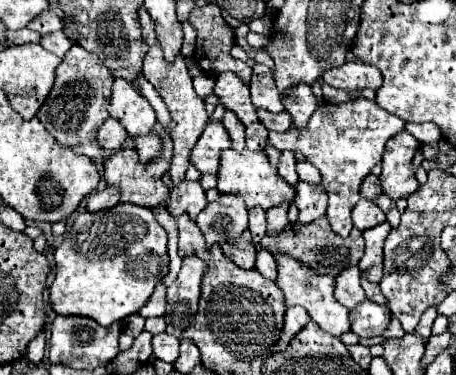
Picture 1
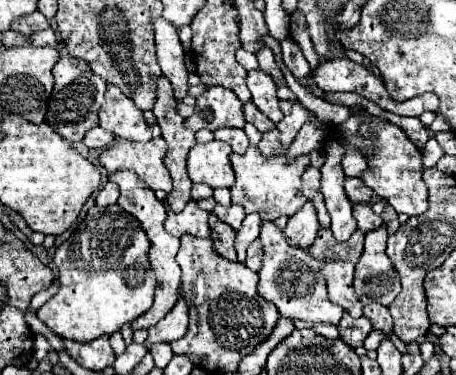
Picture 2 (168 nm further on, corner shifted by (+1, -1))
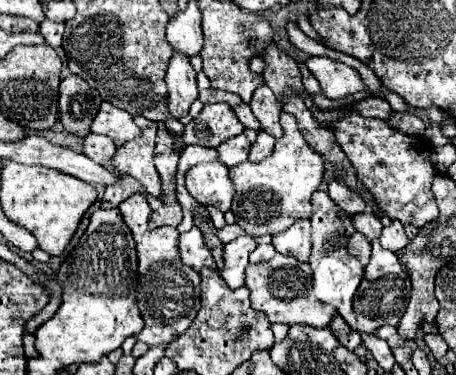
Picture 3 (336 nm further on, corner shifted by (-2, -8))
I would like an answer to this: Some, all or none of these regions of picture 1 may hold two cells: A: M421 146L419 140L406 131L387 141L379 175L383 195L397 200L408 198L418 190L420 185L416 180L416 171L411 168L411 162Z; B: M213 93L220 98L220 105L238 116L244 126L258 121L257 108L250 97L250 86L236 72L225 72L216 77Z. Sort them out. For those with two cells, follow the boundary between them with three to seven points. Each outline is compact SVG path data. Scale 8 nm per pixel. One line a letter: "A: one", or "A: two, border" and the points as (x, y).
A: one
B: one

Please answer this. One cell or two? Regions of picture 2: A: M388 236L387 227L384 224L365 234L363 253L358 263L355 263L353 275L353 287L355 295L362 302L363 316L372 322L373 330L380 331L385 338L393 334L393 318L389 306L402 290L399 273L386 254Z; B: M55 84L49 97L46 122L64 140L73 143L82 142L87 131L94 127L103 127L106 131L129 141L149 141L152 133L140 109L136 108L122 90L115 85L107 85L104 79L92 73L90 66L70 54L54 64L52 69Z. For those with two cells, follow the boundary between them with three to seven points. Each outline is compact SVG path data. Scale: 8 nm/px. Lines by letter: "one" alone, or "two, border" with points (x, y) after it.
A: two, border (363, 306), (375, 301), (388, 308)
B: two, border (107, 85), (104, 91), (103, 102), (97, 113), (98, 125)

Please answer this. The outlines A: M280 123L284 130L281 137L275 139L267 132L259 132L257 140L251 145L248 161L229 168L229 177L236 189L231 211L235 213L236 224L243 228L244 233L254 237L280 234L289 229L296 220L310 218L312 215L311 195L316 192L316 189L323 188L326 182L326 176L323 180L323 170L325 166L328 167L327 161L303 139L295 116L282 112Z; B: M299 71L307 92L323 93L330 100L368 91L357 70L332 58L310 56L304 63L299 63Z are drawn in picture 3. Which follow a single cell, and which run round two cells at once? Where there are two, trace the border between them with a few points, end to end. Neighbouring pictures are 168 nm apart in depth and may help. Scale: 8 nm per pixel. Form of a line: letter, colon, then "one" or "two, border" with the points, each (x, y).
A: two, border (276, 139), (272, 152), (266, 158), (260, 161), (248, 161)
B: two, border (304, 62), (304, 65), (316, 80), (322, 92)

